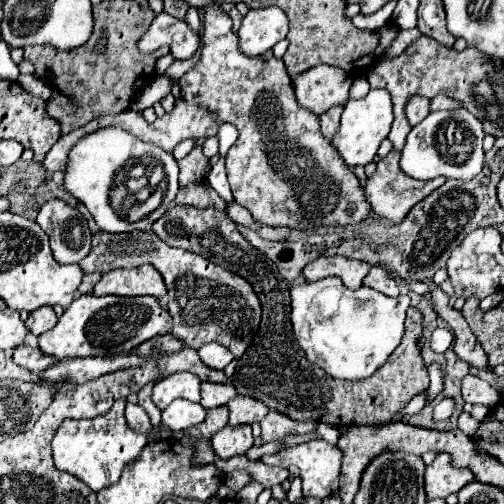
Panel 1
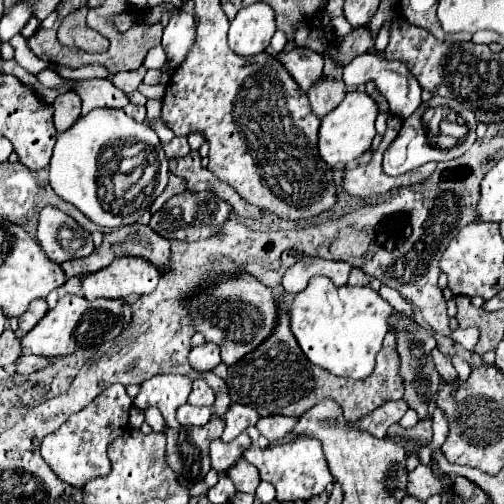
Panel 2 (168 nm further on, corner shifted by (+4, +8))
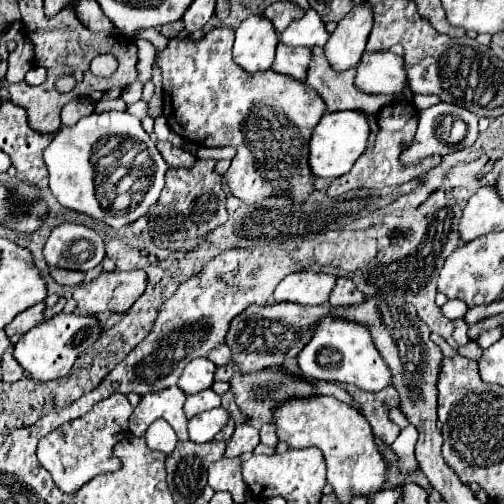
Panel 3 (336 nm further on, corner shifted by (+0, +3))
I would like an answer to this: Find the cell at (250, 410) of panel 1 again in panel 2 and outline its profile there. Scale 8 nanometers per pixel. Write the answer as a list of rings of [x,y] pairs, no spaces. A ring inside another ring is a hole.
[[[232,404],[230,412],[226,412],[226,428],[222,434],[224,442],[232,442],[240,432],[244,432],[248,426],[254,426],[258,422],[258,412],[254,408],[246,408],[244,404]]]

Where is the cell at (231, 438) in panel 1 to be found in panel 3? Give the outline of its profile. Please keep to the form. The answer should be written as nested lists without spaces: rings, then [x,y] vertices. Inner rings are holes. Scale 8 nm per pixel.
[[[222,457],[208,469],[208,485],[214,491],[228,491],[236,503],[246,503],[248,489],[242,481],[242,459]]]

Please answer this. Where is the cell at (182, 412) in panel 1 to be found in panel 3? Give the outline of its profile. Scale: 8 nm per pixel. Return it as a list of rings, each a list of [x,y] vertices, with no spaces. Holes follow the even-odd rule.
[[[216,407],[212,411],[200,413],[200,415],[192,417],[192,419],[188,419],[190,439],[196,441],[196,443],[212,441],[214,435],[226,425],[226,421],[228,421],[228,413],[222,407]]]

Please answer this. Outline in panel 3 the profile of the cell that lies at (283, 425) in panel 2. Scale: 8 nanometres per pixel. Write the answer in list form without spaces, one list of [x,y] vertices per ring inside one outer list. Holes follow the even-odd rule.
[[[264,423],[260,429],[260,443],[268,445],[268,447],[276,447],[278,445],[278,435],[274,429],[274,423]]]

